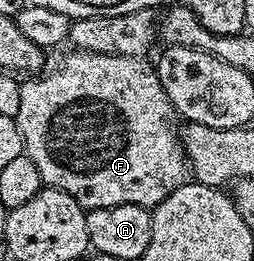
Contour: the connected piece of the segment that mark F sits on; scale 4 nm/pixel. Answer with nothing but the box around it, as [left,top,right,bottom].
[16,51,187,211]

